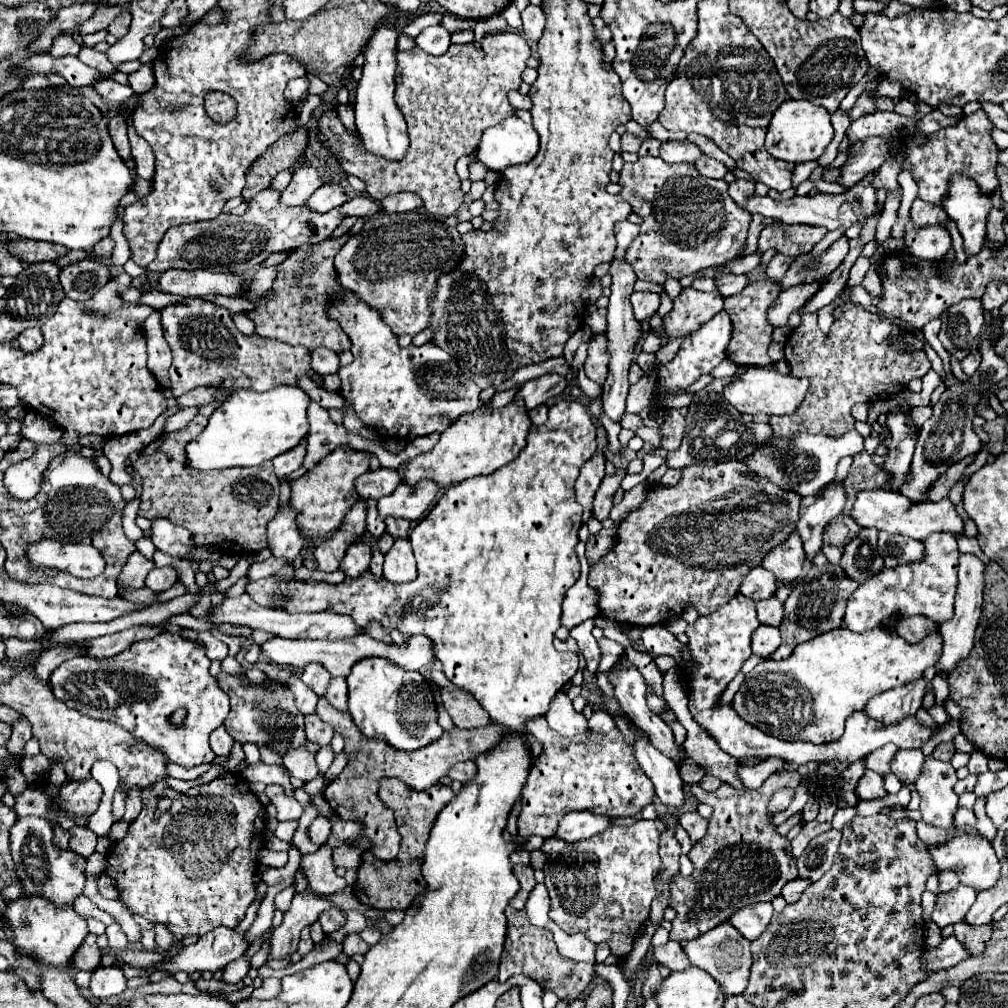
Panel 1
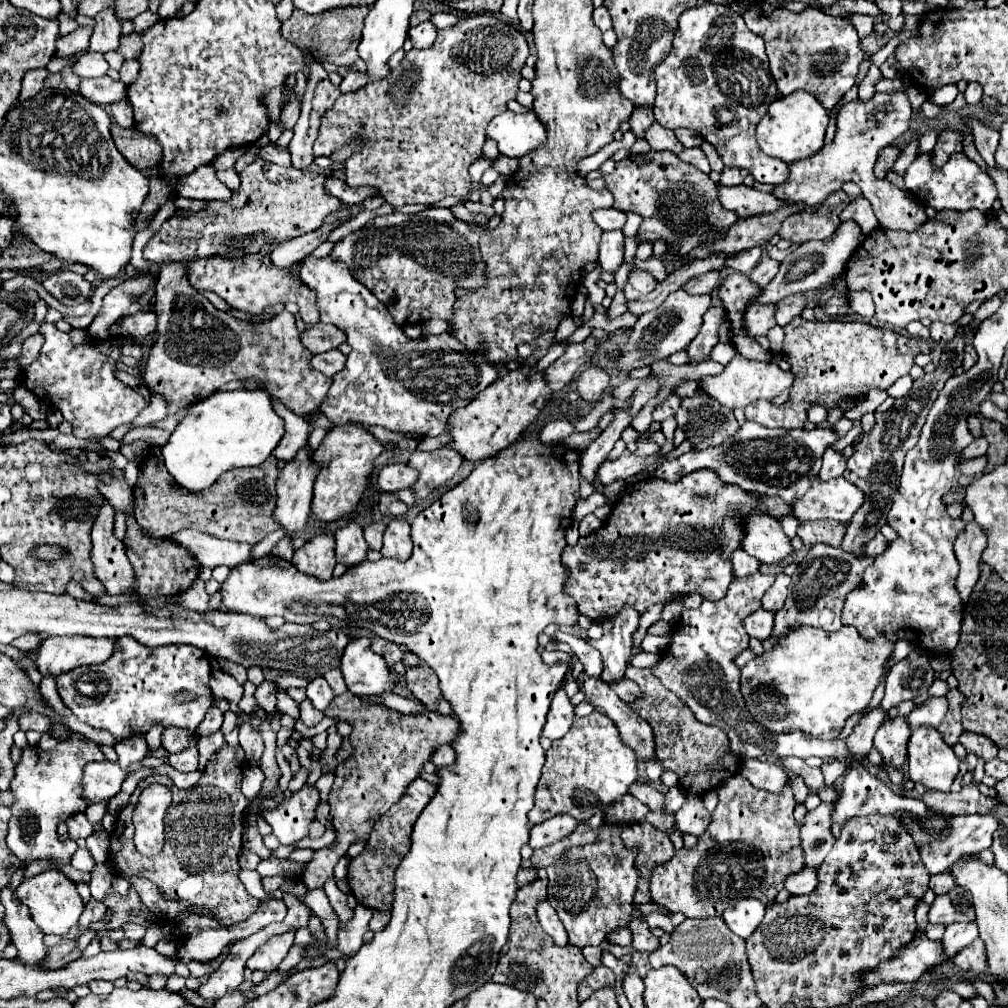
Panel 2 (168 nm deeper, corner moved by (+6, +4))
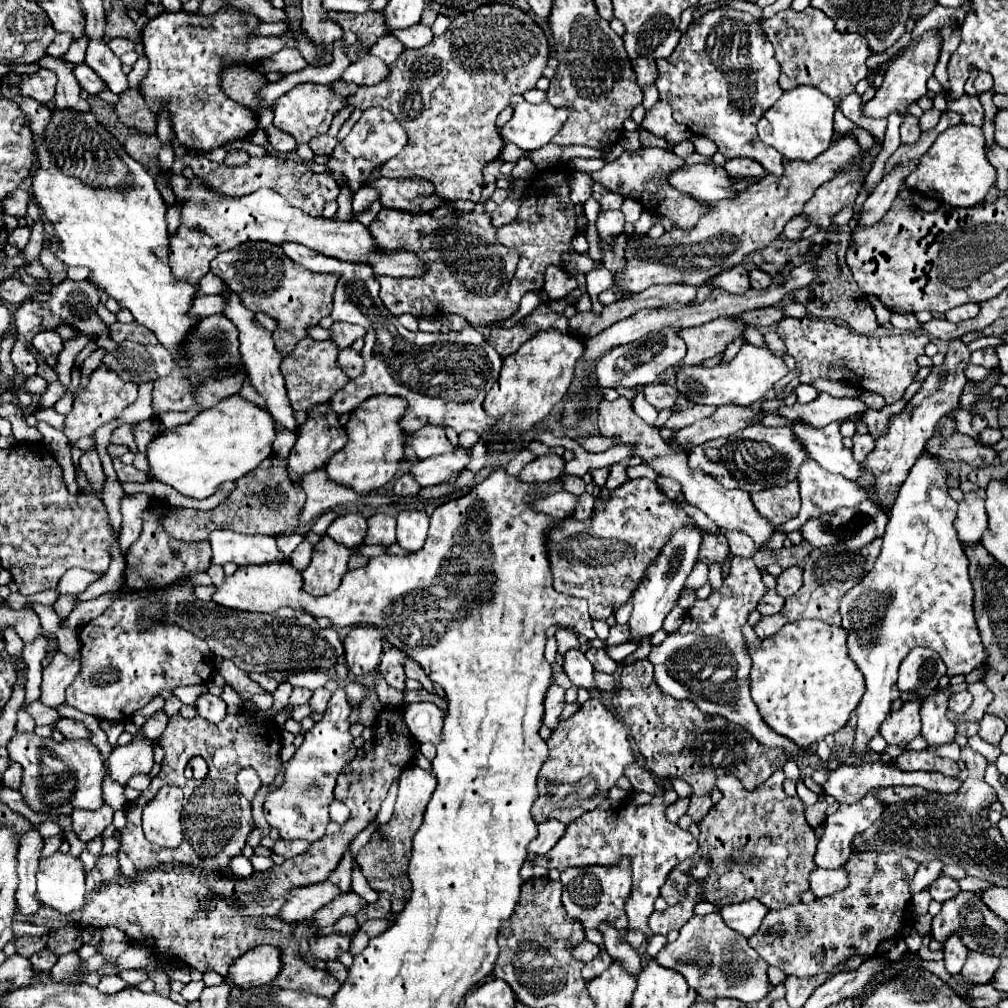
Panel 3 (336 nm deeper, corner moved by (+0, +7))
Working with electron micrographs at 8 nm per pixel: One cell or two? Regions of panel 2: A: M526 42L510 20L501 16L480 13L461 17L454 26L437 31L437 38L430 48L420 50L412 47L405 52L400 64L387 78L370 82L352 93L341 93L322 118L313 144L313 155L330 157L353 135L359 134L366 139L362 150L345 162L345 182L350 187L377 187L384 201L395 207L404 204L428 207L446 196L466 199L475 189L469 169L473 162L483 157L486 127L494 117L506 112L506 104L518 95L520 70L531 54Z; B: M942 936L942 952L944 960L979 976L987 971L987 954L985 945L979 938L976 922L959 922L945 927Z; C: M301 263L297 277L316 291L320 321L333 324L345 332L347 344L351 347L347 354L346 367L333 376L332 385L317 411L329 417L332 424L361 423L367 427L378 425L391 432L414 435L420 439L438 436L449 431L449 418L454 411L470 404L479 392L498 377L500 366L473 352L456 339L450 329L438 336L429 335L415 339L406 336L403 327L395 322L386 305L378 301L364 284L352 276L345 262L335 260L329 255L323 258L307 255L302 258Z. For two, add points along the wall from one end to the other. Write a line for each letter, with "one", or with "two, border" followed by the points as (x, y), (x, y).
A: one
B: two, border (978, 937), (965, 948), (962, 948), (953, 957), (953, 960)
C: one

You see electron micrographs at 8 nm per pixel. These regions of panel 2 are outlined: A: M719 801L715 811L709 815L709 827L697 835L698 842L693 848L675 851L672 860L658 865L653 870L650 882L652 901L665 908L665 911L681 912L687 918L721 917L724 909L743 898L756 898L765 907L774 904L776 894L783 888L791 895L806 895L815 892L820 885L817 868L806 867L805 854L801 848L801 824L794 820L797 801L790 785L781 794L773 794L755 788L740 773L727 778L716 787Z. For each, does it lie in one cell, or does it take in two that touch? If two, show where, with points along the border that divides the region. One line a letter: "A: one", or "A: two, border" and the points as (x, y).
A: two, border (805, 868), (792, 873), (785, 880), (785, 887)

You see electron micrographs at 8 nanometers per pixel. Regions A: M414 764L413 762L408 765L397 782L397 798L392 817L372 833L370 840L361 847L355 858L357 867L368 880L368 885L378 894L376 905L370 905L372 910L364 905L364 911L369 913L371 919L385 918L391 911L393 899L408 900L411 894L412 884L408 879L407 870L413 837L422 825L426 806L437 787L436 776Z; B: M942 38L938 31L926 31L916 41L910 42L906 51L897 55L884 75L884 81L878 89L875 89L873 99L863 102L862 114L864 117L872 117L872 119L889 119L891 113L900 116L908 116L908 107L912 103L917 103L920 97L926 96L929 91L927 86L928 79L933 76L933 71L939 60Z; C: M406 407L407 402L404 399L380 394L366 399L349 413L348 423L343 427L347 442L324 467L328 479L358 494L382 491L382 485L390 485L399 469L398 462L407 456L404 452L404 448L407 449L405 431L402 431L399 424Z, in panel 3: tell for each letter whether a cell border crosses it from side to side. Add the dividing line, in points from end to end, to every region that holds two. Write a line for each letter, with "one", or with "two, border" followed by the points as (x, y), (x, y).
A: one
B: one
C: one

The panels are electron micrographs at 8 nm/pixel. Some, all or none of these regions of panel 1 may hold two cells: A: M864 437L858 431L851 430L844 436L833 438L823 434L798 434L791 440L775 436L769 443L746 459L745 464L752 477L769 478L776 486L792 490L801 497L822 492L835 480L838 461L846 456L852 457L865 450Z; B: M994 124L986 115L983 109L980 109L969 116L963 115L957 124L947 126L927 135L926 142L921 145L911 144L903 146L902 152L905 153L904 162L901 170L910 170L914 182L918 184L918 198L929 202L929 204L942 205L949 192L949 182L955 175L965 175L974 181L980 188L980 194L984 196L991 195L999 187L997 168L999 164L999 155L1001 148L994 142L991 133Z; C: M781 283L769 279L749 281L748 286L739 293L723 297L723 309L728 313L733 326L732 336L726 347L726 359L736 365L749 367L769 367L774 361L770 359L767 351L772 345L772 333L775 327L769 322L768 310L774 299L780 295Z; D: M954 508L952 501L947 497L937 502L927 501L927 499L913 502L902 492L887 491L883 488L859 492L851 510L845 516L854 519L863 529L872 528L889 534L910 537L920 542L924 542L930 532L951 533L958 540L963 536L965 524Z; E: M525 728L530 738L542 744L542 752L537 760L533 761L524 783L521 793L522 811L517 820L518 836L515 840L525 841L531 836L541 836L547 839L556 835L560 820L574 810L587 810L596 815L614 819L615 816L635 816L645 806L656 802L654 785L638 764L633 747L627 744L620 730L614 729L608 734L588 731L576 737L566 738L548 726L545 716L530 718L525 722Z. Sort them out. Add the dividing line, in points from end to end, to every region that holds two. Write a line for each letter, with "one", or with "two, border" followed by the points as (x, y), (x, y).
A: one
B: one
C: one
D: one
E: one

